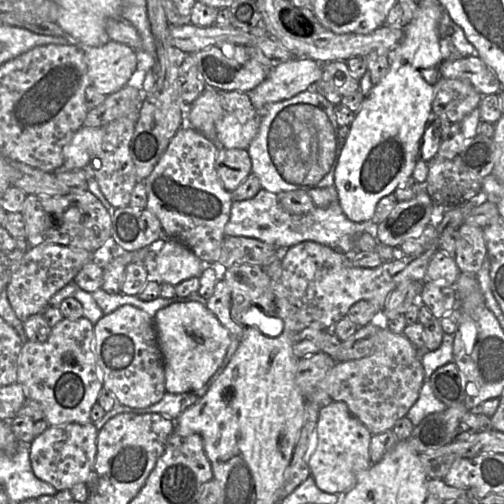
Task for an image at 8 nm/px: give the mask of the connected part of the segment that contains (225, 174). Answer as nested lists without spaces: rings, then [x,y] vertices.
[[[219,148],[215,169],[222,186],[231,193],[252,173],[252,162],[246,149]]]

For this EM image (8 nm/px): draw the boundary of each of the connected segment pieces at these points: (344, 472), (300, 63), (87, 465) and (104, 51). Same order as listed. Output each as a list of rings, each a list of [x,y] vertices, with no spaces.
[[[332,401],[320,409],[316,430],[316,447],[309,460],[310,475],[323,492],[343,495],[355,486],[356,473],[368,469],[372,464],[372,434],[351,414],[347,404],[341,401]]]
[[[293,57],[292,59],[279,64],[270,70],[263,82],[248,92],[252,104],[257,110],[264,110],[273,103],[290,99],[293,96],[314,87],[322,77],[322,66],[323,64],[313,59],[298,57]]]
[[[92,422],[49,426],[29,445],[31,467],[35,476],[57,491],[70,490],[75,484],[87,483],[96,459],[98,432]]]
[[[113,40],[103,46],[84,49],[91,86],[106,96],[126,86],[137,68],[136,52],[130,46]]]

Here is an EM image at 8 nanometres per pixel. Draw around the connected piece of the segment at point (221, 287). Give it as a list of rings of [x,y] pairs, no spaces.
[[[218,280],[212,296],[207,300],[206,308],[216,316],[232,337],[240,339],[245,327],[231,317],[231,306],[232,294],[230,287],[226,281]]]

